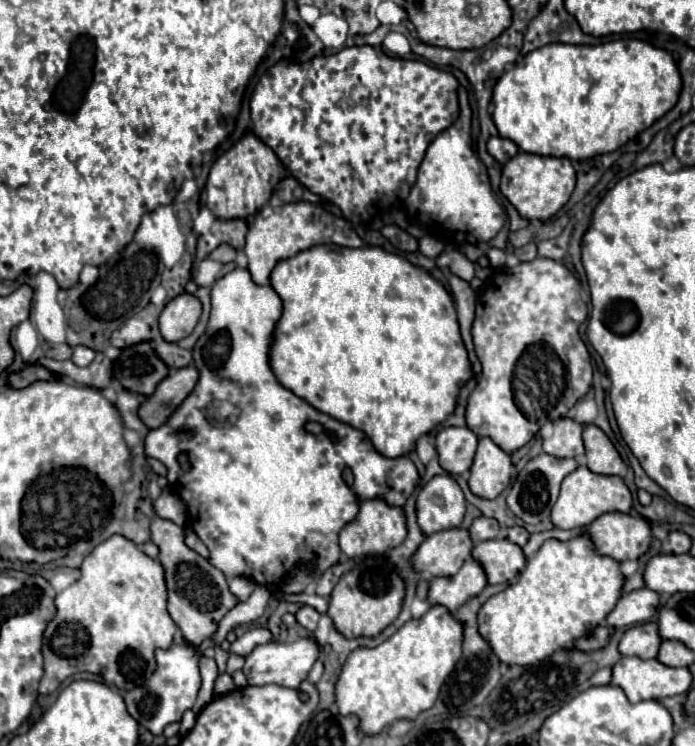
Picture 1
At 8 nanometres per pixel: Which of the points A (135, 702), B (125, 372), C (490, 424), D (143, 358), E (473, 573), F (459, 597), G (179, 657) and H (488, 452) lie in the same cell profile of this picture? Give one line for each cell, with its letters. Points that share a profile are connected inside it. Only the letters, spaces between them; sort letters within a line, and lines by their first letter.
A G
B D
C
E F
H

